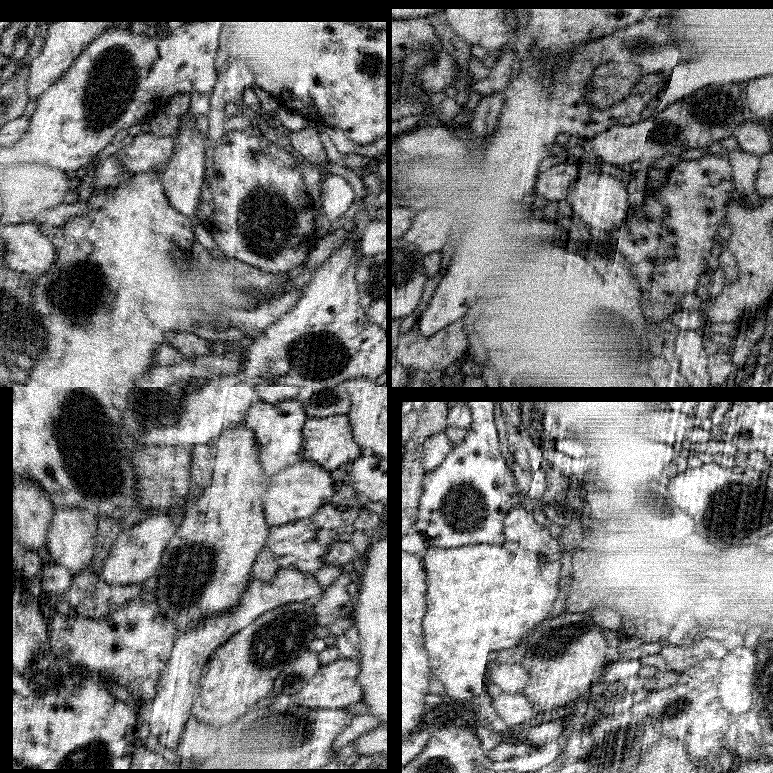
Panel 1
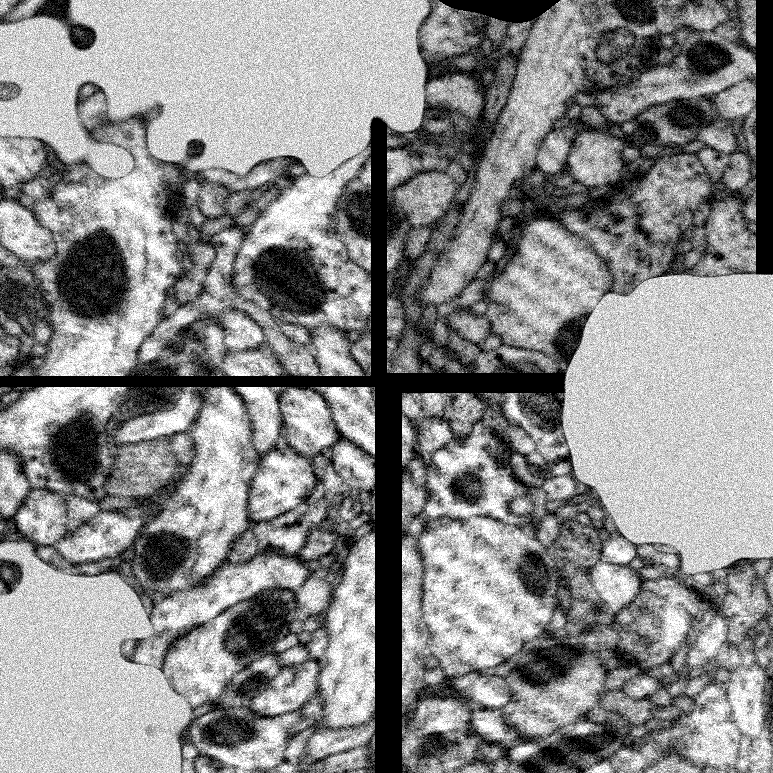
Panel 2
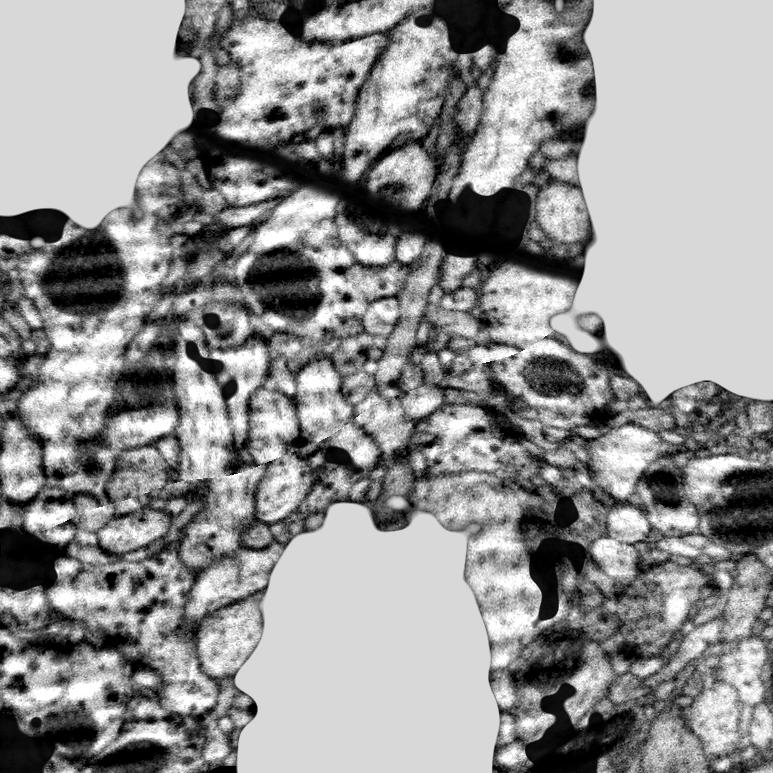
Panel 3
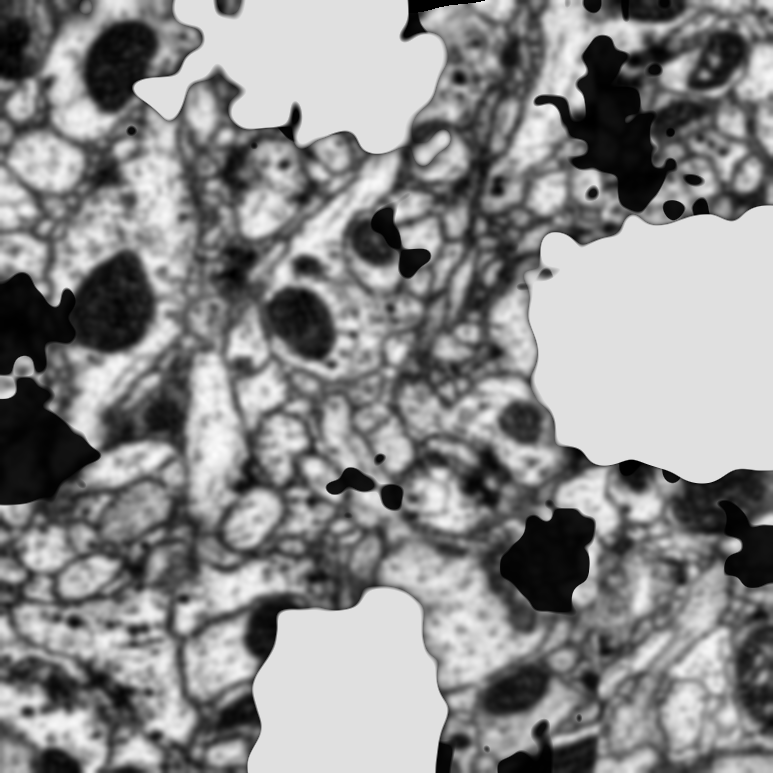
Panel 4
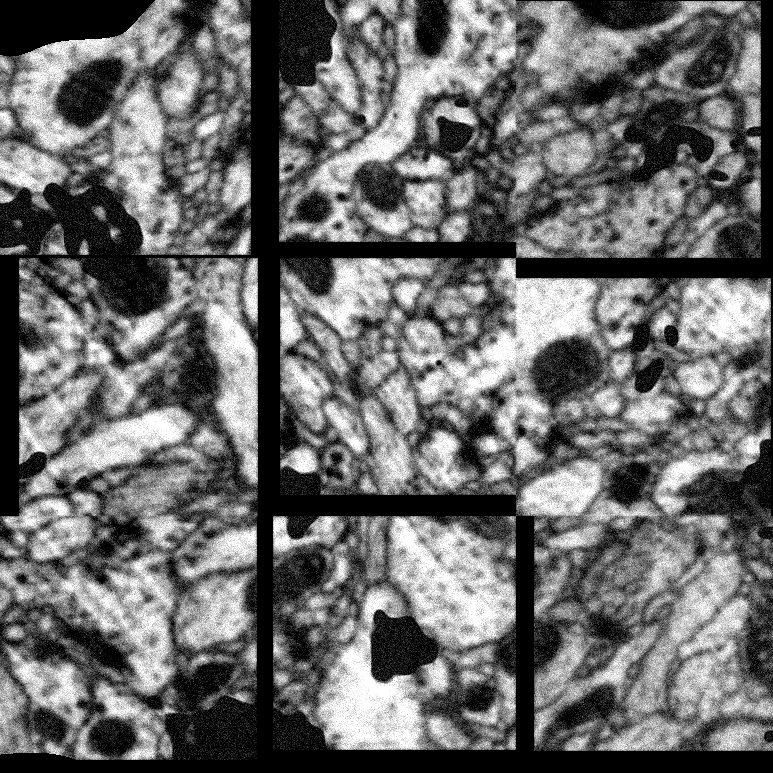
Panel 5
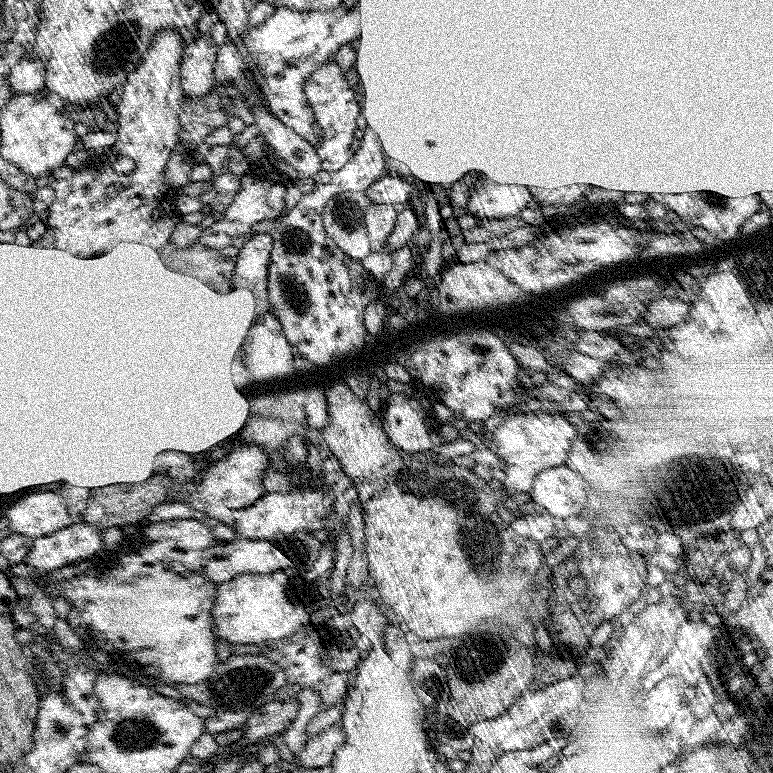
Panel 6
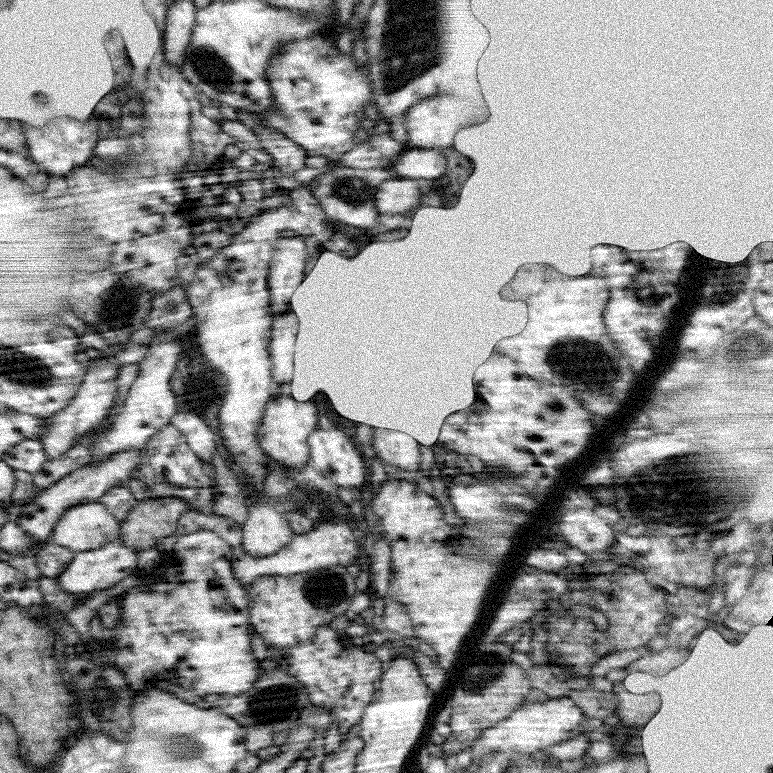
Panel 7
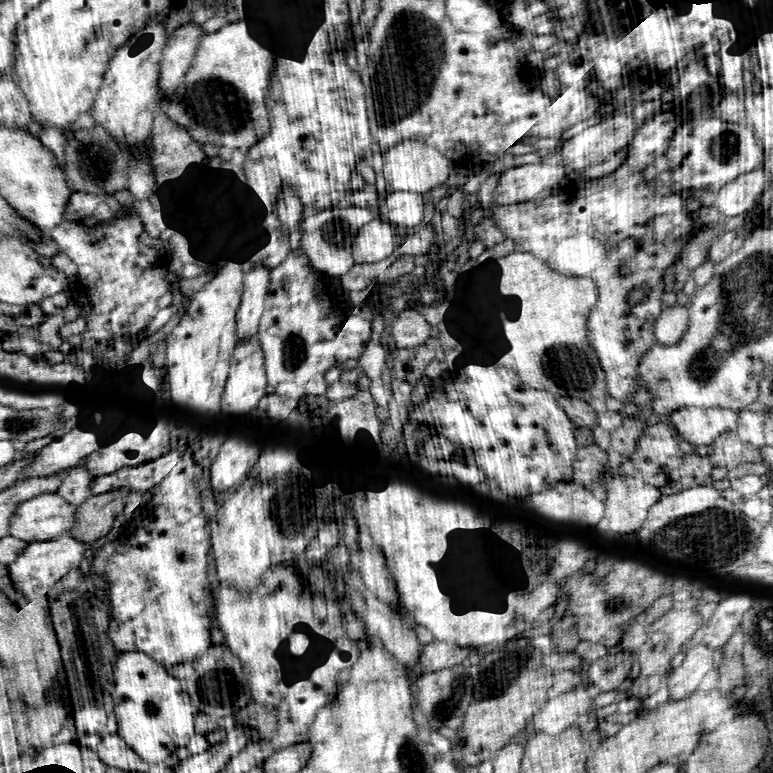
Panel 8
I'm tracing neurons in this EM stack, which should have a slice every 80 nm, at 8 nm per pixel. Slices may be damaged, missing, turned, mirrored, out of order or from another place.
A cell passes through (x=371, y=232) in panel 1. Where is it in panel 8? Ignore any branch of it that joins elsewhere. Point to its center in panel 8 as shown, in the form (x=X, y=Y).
(x=402, y=208)

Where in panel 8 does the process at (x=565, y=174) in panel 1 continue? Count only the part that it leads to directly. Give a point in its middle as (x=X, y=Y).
(x=519, y=185)

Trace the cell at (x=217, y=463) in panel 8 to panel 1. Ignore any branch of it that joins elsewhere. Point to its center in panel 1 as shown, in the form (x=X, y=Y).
(x=300, y=492)

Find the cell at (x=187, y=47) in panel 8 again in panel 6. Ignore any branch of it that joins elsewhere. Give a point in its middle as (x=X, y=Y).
(x=196, y=75)

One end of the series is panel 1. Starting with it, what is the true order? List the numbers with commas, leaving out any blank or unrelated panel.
1, 2, 3, 4, 5, 6, 7, 8

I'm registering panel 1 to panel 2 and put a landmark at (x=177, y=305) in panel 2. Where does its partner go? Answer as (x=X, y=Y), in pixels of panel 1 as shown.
(x=182, y=357)

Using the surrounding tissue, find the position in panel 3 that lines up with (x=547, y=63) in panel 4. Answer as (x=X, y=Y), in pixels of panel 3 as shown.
(x=509, y=63)

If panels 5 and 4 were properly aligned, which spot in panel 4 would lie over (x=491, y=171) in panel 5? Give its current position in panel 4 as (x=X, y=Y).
(x=480, y=203)

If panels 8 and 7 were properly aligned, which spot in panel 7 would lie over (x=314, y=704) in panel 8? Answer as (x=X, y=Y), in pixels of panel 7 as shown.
(x=355, y=708)

